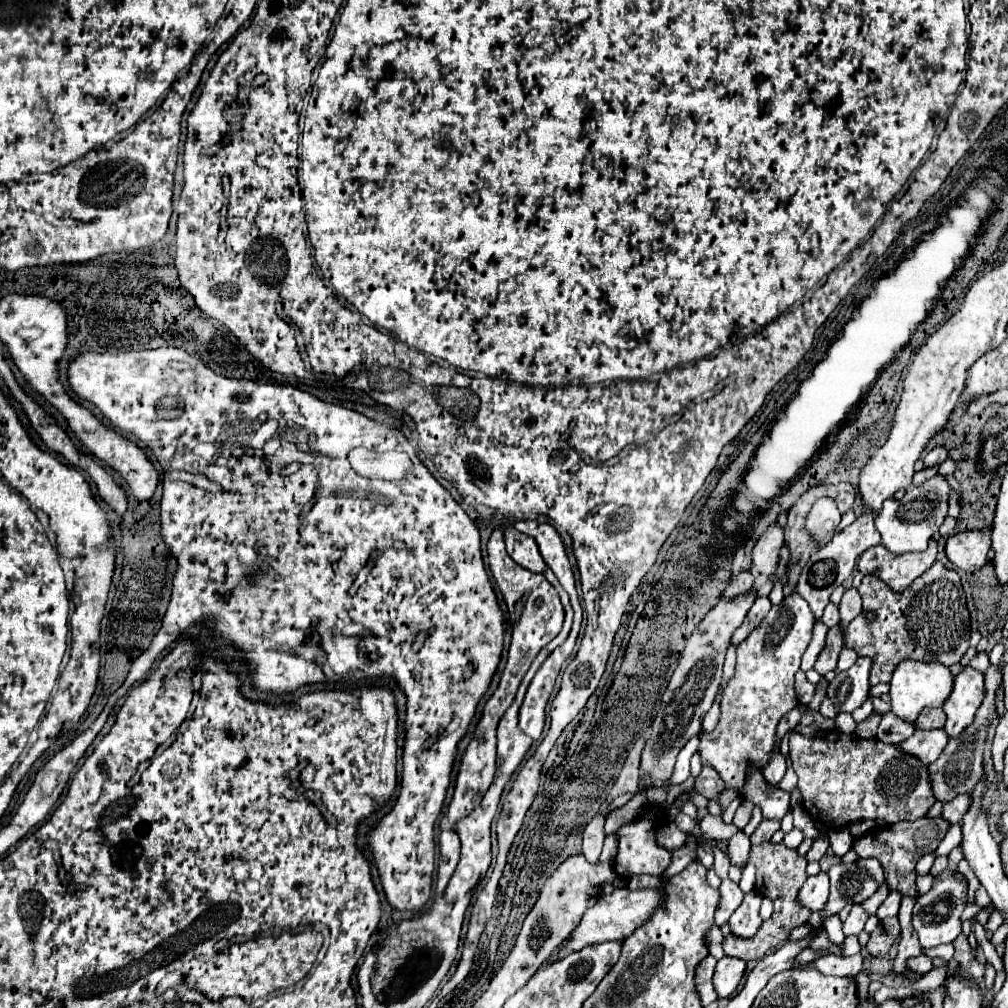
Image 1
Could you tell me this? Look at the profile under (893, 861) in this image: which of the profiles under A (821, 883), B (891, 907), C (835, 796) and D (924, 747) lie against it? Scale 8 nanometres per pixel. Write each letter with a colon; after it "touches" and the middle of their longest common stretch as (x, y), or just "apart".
A: apart
B: touches (898, 891)
C: touches (906, 820)
D: apart

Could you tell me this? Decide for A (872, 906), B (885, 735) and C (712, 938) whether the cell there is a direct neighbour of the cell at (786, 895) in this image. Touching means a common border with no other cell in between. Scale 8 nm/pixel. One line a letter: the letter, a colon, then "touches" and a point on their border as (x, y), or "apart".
A: apart
B: apart
C: touches (723, 946)

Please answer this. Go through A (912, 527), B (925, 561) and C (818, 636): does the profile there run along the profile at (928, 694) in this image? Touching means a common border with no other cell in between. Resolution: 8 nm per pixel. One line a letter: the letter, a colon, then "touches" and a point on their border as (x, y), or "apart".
A: apart
B: apart
C: apart

